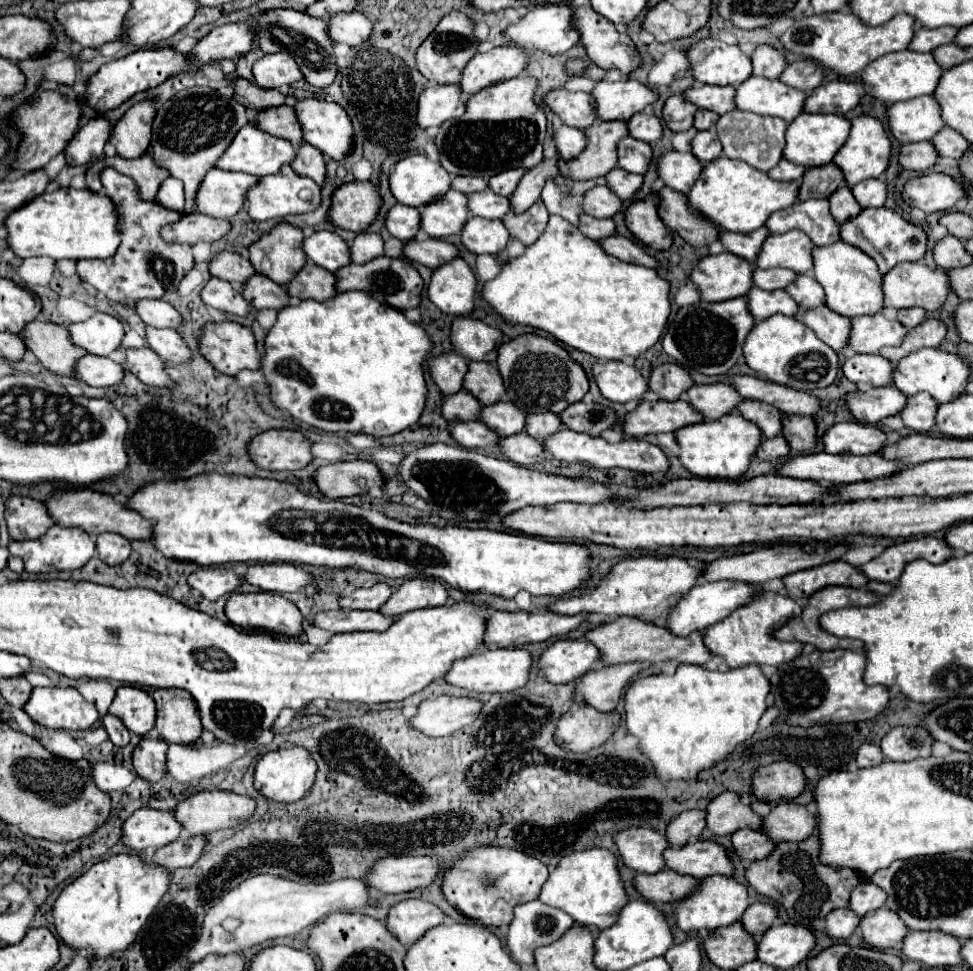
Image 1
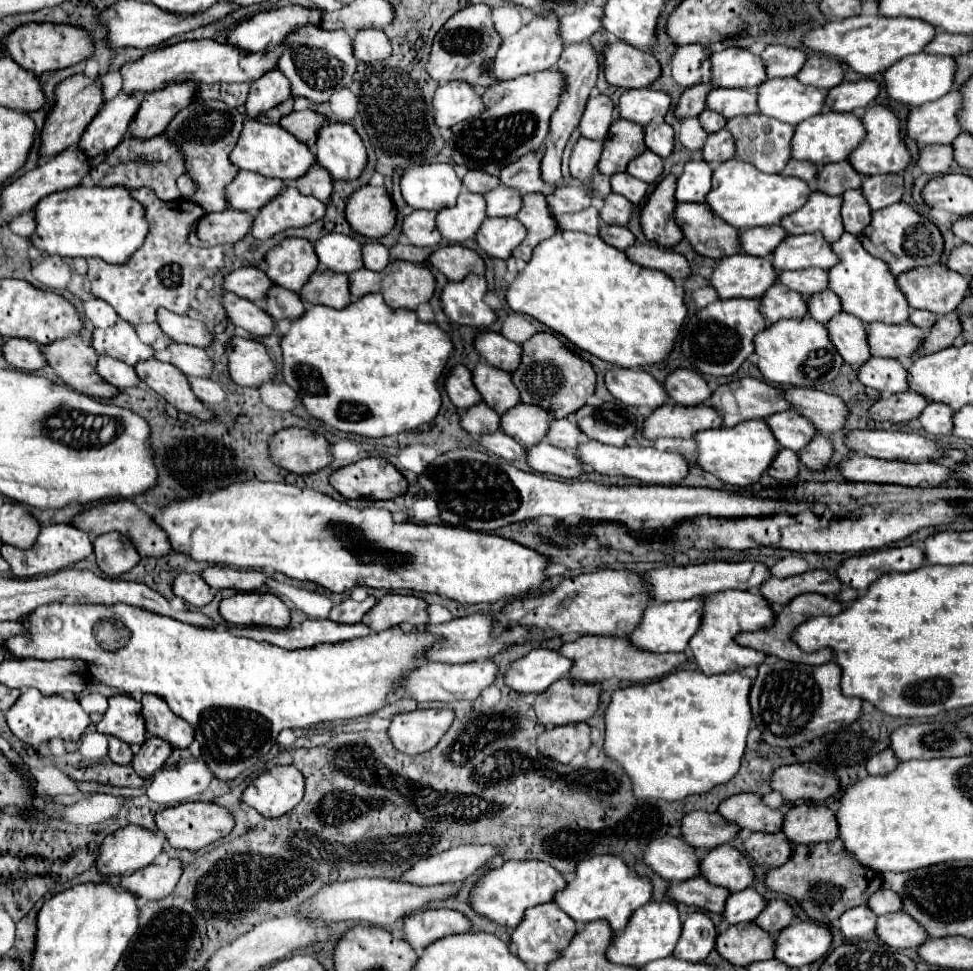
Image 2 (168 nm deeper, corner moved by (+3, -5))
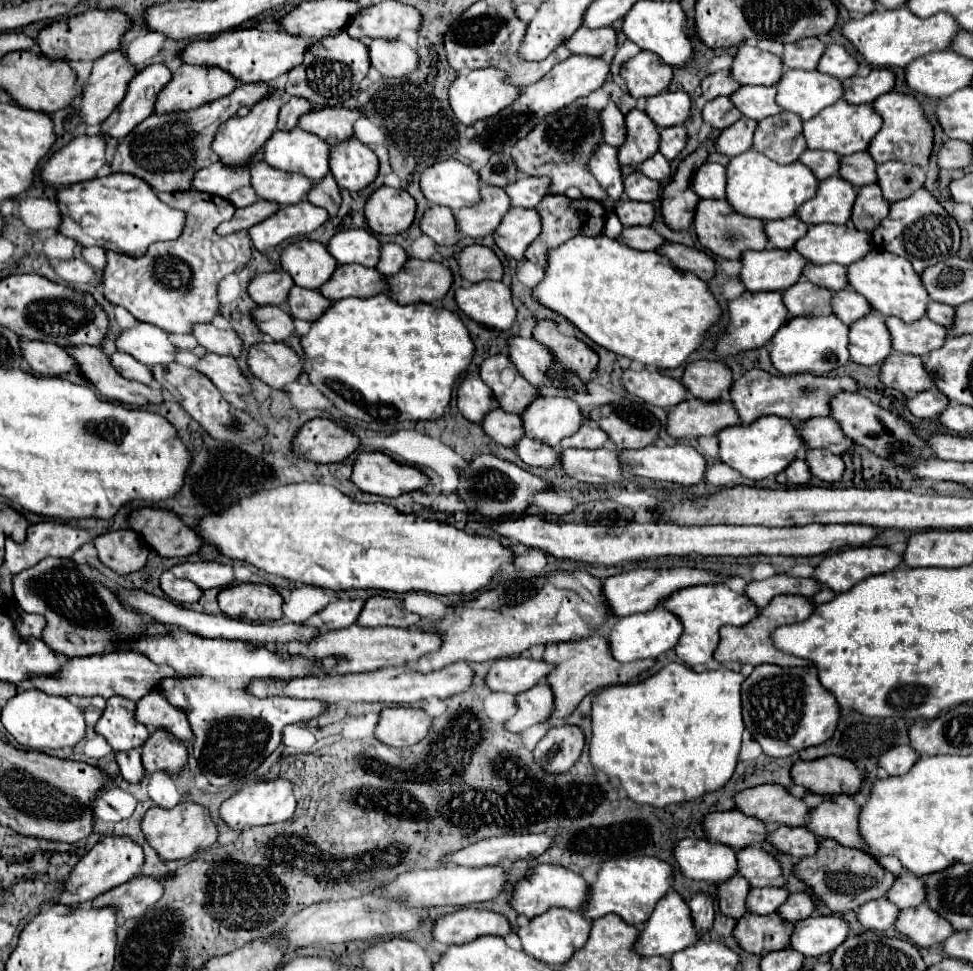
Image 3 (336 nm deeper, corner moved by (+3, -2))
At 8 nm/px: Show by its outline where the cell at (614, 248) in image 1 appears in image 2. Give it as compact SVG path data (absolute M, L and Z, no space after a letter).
M633 245L629 251L625 251L631 261L635 261L641 267L649 269L659 269L667 273L673 281L683 283L687 277L691 277L693 269L685 255L669 251L665 247L655 247L655 245Z

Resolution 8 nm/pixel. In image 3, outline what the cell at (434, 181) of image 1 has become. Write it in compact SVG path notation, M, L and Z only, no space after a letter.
M459 160L437 162L421 174L423 196L433 204L449 206L451 210L477 204L479 188L481 180L477 170Z

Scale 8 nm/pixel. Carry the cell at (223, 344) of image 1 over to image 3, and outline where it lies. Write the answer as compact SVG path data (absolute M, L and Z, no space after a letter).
M259 342L249 348L247 366L255 378L281 390L287 382L297 380L301 358L283 342Z

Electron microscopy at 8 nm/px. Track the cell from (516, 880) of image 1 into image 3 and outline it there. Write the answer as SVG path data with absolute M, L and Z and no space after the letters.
M537 864L521 880L517 880L517 884L511 892L509 904L519 916L527 916L531 920L537 914L543 914L545 910L549 910L551 906L579 910L585 904L587 896L589 896L589 886L579 874L575 874L563 866L555 866L555 864Z

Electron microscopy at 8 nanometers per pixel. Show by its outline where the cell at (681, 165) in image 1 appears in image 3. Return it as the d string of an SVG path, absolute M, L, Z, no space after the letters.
M701 164L693 174L693 192L699 198L725 198L725 166Z

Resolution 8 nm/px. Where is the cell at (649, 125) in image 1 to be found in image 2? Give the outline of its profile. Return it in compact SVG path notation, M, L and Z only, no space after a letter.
M651 123L645 127L645 145L659 157L667 159L675 149L675 133L667 123Z

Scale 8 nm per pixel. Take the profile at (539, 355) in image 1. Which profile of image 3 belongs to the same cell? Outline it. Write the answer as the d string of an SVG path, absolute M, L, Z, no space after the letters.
M549 320L537 322L537 326L533 328L533 338L547 346L555 356L557 364L553 364L549 372L551 382L563 382L567 374L579 376L585 384L591 380L599 358L585 342L559 334L557 326Z

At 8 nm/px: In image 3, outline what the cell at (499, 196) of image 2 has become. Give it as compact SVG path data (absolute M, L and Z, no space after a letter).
M521 176L517 182L505 186L505 192L511 200L511 206L519 208L535 208L537 202L549 192L549 178L529 178Z

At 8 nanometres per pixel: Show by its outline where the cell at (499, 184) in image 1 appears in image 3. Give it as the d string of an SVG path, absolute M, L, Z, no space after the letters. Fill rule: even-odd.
M573 104L571 108L567 106L565 110L559 110L557 114L545 118L545 122L537 124L537 130L533 130L533 134L529 134L521 142L517 142L517 146L513 146L511 158L521 174L551 178L549 186L551 194L565 194L569 186L577 186L585 198L601 202L607 194L605 190L601 190L597 180L587 172L589 154L597 148L601 140L603 138L601 138L601 126L597 126L597 110L587 110ZM551 134L559 134L559 146L553 144Z

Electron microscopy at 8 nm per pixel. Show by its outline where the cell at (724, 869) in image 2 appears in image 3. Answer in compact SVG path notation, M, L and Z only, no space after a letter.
M741 848L737 850L737 874L747 878L751 888L761 886L783 886L781 866L761 848Z

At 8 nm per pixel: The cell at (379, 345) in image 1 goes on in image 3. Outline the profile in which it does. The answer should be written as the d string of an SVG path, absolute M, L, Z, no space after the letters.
M387 294L333 302L329 310L311 324L311 330L301 336L301 348L305 360L303 370L309 382L317 386L341 414L363 422L379 420L381 424L441 418L451 402L453 384L473 358L473 342L457 314L445 308L433 308L431 304L399 306Z

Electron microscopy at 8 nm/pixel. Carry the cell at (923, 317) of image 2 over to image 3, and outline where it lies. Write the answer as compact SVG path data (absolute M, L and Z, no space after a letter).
M929 302L925 316L929 320L945 326L945 328L949 328L953 324L953 308L945 306L945 304L939 304L939 302Z

